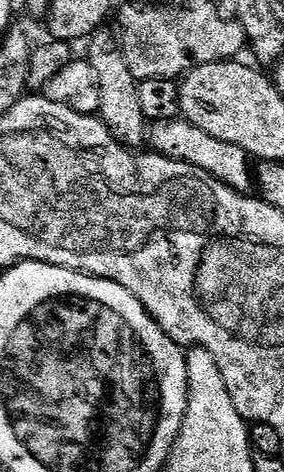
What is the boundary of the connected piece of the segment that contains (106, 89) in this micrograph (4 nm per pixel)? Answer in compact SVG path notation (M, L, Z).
M99 30L89 37L90 55L88 61L99 79L100 104L98 112L100 119L106 123L108 130L122 144L131 150L138 150L147 143L148 121L144 110L140 110L139 80L128 70L126 55L120 47L120 40L107 30Z

